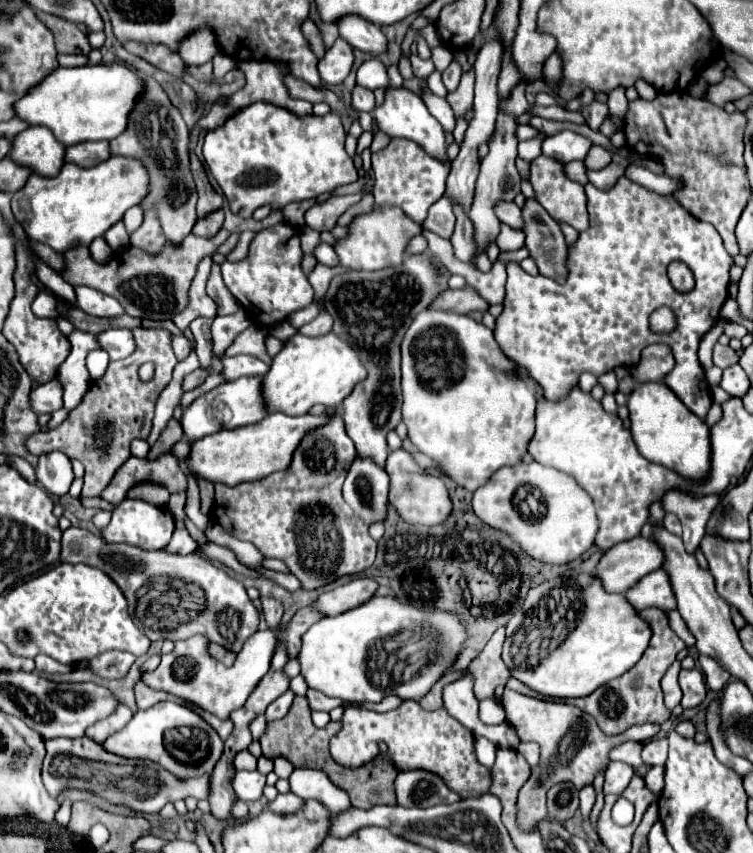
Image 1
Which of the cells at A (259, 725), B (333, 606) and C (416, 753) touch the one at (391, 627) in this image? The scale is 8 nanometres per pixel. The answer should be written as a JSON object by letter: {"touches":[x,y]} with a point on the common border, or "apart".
{"A":"apart","B":{"touches":[350,609]},"C":{"touches":[411,699]}}

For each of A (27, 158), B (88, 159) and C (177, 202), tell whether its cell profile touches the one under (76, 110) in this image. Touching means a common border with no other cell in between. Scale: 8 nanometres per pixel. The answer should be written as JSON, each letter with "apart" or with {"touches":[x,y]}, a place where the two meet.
{"A":{"touches":[52,133]},"B":{"touches":[88,141]},"C":{"touches":[132,109]}}

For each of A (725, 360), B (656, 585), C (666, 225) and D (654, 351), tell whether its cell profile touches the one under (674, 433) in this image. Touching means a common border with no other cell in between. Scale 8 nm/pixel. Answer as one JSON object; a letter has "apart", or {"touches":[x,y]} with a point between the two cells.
{"A":"apart","B":"apart","C":{"touches":[682,401]},"D":{"touches":[648,381]}}

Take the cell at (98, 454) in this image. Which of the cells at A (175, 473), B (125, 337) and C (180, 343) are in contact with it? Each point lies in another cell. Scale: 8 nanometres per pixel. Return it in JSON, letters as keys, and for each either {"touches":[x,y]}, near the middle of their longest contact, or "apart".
{"A":{"touches":[113,474]},"B":{"touches":[132,353]},"C":{"touches":[172,348]}}

